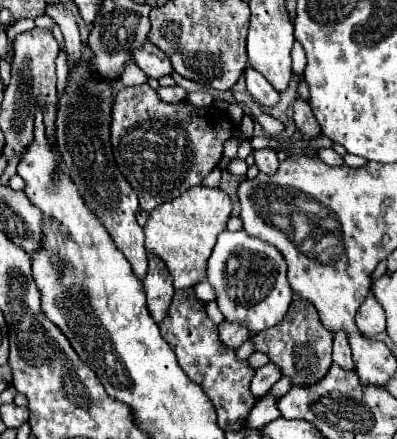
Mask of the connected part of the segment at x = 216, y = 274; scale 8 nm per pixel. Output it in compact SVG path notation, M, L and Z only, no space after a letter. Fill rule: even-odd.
M243 229L237 233L223 231L207 263L205 277L217 291L217 305L227 321L245 325L249 331L263 331L277 325L291 301L291 285L287 281L287 261L267 241L247 235Z

